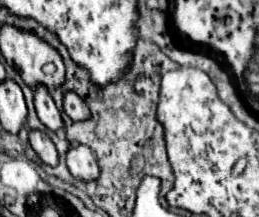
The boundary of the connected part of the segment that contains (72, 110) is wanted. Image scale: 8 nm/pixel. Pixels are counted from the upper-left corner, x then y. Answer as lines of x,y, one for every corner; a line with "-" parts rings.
66,92
64,94
64,112
72,120
86,120
86,118
90,118
90,110
88,110
86,102
80,100
80,96
76,96
76,92

